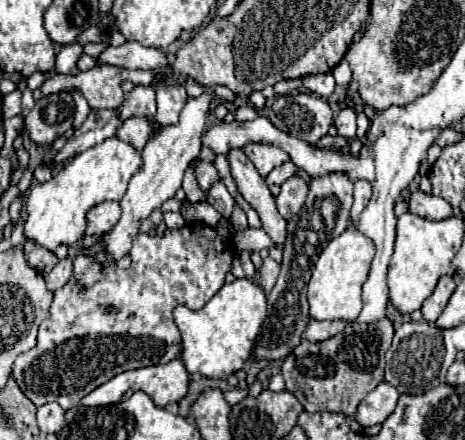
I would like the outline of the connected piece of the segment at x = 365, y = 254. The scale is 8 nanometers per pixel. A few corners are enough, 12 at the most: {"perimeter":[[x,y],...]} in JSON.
{"perimeter":[[346,228],[308,282],[310,316],[356,320],[374,242]]}

